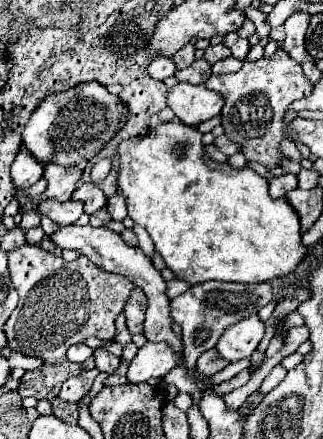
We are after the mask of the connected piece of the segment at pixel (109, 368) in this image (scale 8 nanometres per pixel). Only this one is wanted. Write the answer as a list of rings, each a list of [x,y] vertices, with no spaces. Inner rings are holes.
[[[96,349],[94,351],[94,359],[96,359],[96,369],[102,373],[114,373],[116,367],[120,365],[120,357],[108,353],[106,349]]]

